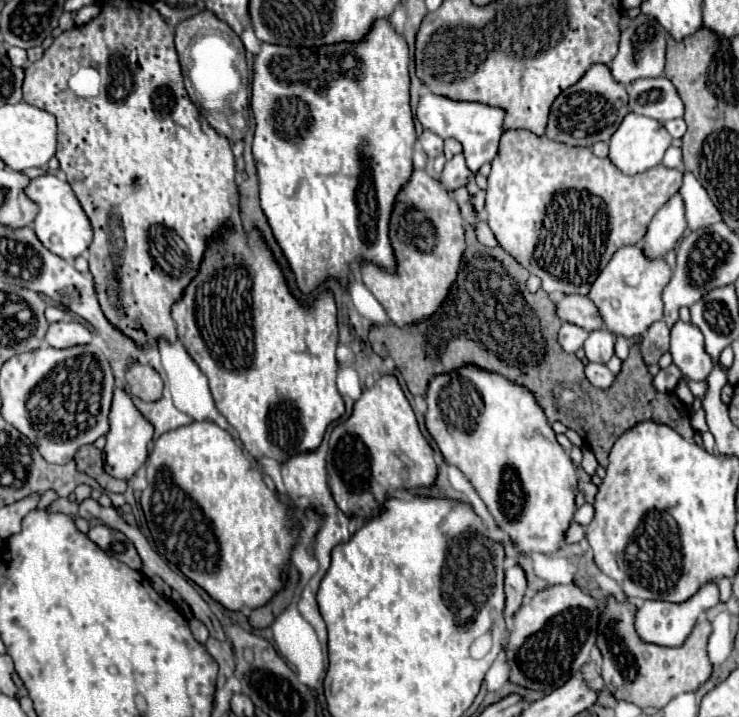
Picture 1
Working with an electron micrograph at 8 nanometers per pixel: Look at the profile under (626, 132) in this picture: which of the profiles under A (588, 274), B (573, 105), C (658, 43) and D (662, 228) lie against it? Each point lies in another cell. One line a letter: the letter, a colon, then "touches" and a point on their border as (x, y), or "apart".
A: touches (630, 173)
B: touches (619, 125)
C: apart
D: apart

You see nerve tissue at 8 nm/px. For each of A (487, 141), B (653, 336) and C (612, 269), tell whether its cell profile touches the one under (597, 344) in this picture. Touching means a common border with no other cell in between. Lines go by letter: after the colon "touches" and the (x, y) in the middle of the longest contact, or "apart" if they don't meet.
A: apart
B: apart
C: touches (610, 331)

